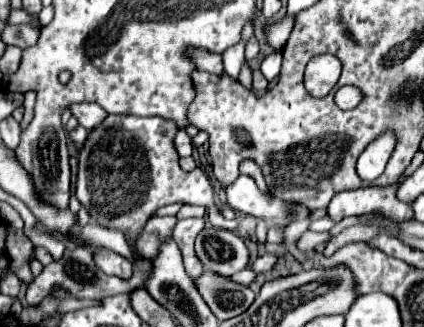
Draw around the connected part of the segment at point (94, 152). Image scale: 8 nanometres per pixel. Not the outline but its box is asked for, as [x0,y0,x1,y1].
[76,115,236,239]

